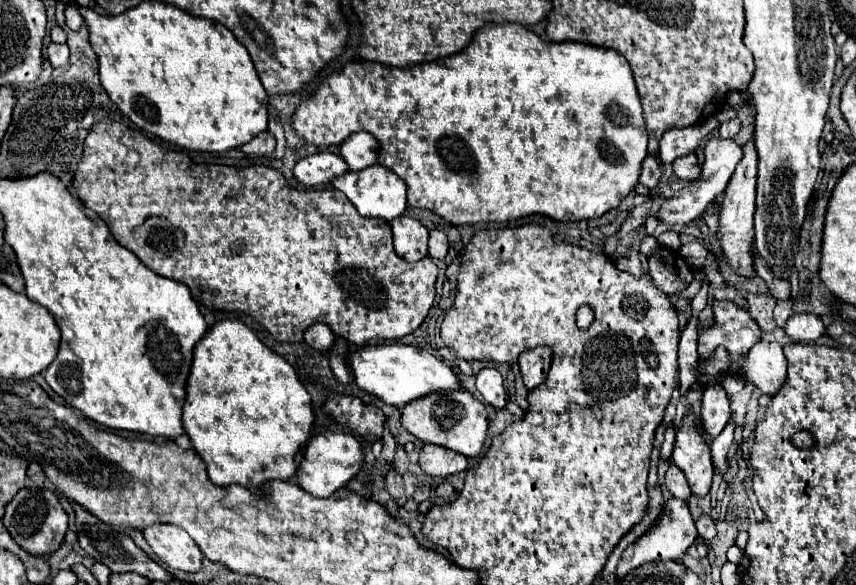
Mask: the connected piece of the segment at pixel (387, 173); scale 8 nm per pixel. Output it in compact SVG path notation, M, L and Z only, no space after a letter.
M372 164L364 170L348 170L346 174L334 178L330 182L336 190L344 192L346 198L356 206L356 210L362 216L368 218L384 218L384 220L394 220L398 218L404 210L406 210L406 184L402 182L402 178L398 178L392 170L380 166L380 164Z

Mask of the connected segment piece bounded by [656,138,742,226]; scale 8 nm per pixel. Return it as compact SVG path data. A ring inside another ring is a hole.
M712 138L712 140L706 142L704 154L706 154L706 160L704 160L704 166L702 166L702 178L696 180L696 182L690 182L686 188L682 188L680 194L674 194L672 198L668 198L668 200L662 202L662 206L660 206L658 214L656 214L656 218L660 222L670 224L670 226L674 226L674 224L686 226L694 218L698 218L704 212L704 208L724 192L724 188L726 188L726 184L728 184L728 180L730 180L736 164L742 158L742 148L734 140Z

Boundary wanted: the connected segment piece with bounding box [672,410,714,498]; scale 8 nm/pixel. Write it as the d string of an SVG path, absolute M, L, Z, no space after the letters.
M688 410L676 434L672 460L684 472L692 494L704 498L712 486L714 464L712 464L710 448L698 430L698 420L692 414L692 410Z

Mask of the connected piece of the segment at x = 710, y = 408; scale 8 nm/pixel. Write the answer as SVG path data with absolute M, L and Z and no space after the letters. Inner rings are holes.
M708 386L704 390L700 420L702 430L712 438L716 438L730 420L730 400L722 386Z

